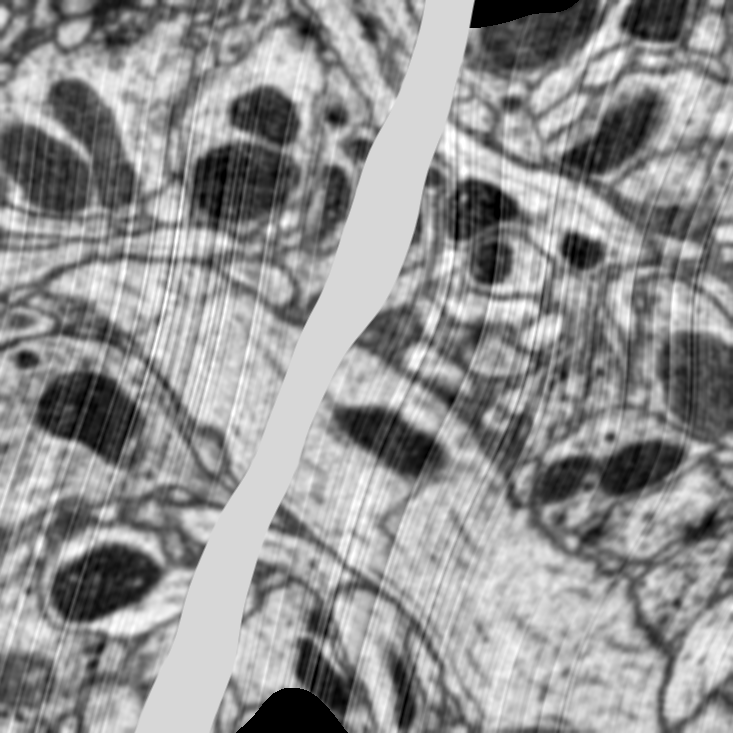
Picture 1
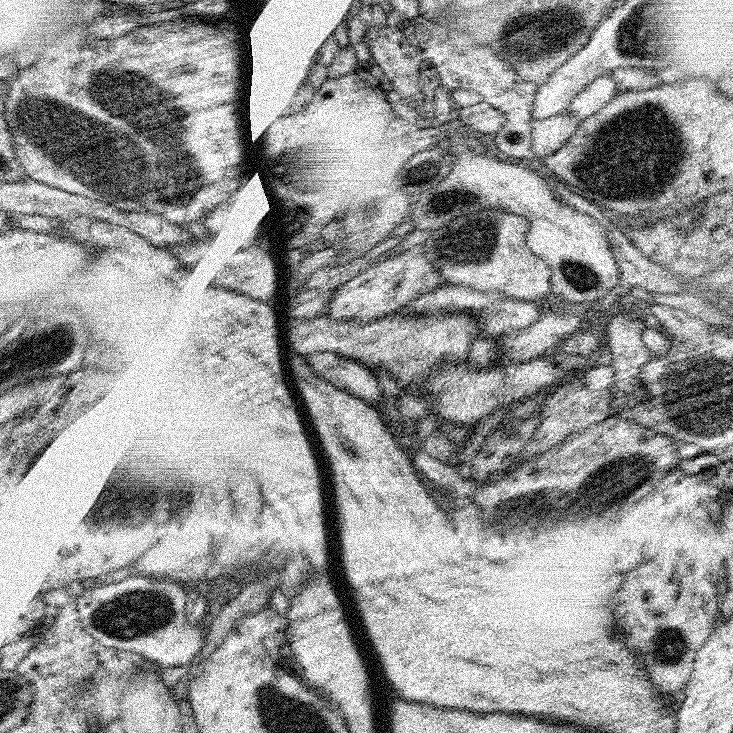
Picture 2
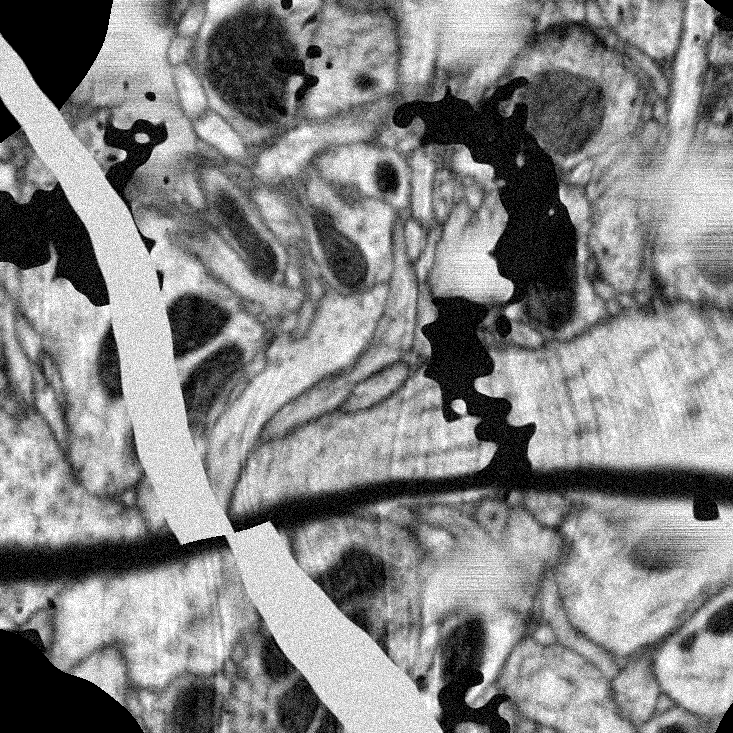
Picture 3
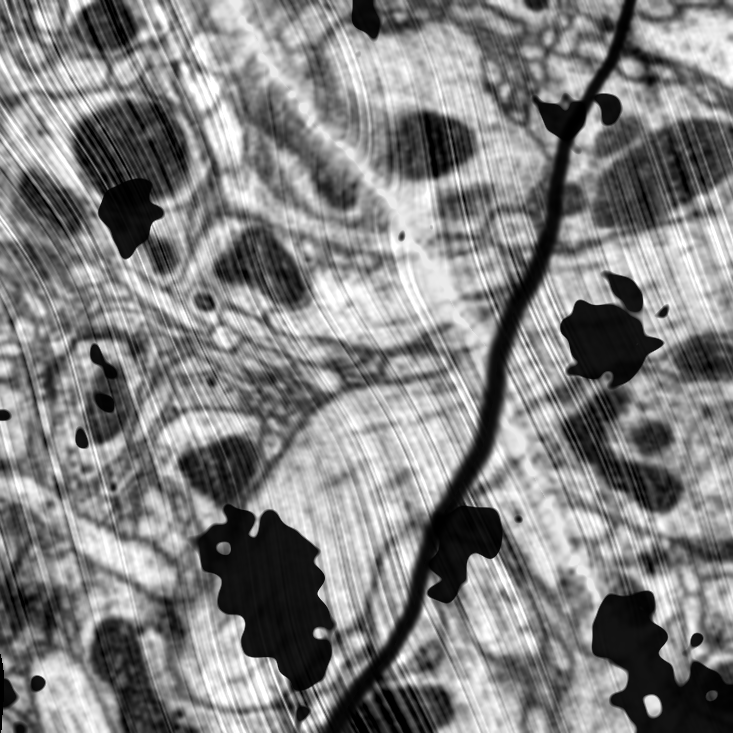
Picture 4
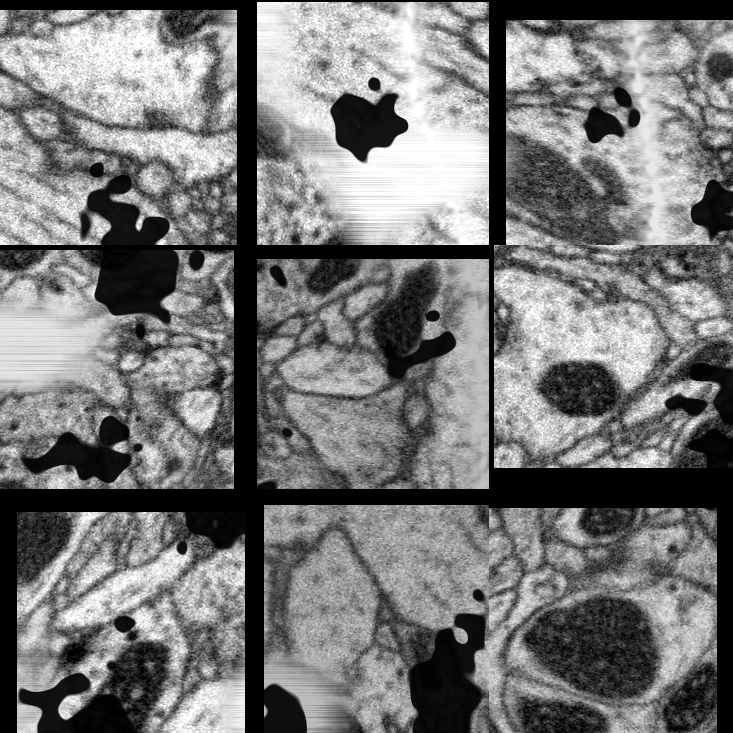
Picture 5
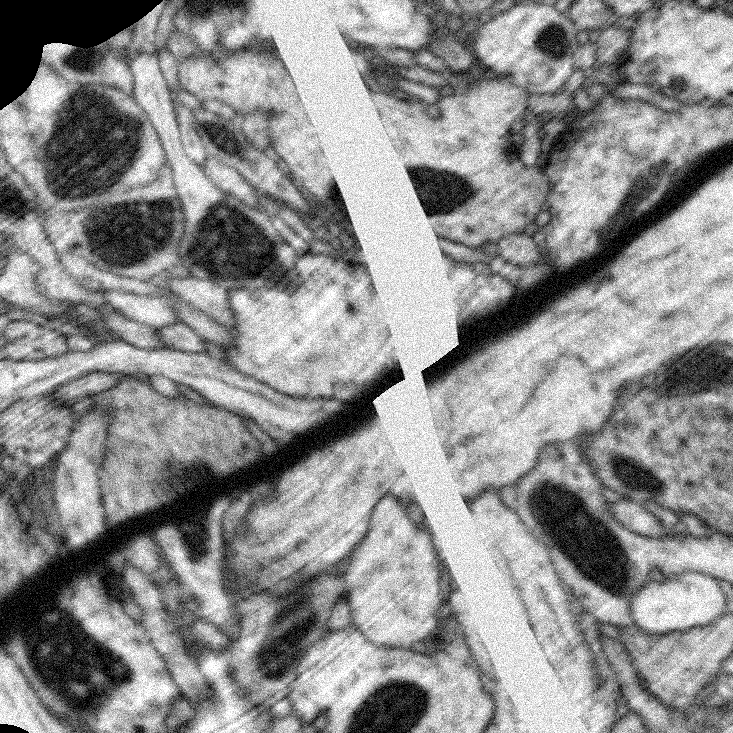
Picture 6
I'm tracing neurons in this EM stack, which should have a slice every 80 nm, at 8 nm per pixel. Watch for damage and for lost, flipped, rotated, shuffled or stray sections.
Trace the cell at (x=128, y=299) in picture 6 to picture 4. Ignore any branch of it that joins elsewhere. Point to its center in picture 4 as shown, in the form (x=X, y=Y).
(x=205, y=304)

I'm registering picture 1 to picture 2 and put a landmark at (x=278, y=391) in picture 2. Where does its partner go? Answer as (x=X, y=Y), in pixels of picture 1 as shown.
(x=244, y=384)

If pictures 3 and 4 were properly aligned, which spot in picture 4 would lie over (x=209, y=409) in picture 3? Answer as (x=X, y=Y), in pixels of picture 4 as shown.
(x=487, y=228)

